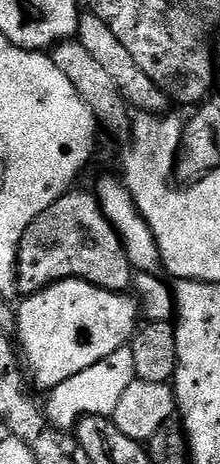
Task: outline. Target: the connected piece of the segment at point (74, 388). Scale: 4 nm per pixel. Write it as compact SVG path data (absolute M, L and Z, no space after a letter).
M128 347L115 351L115 355L107 355L107 359L99 359L95 367L87 367L87 371L79 371L79 375L71 375L63 383L59 383L53 389L48 390L49 402L44 402L43 408L49 424L58 431L72 430L82 417L108 417L112 418L115 407L119 407L119 399L123 399L123 391L131 387L131 383L137 380L135 375L135 359L131 356Z

